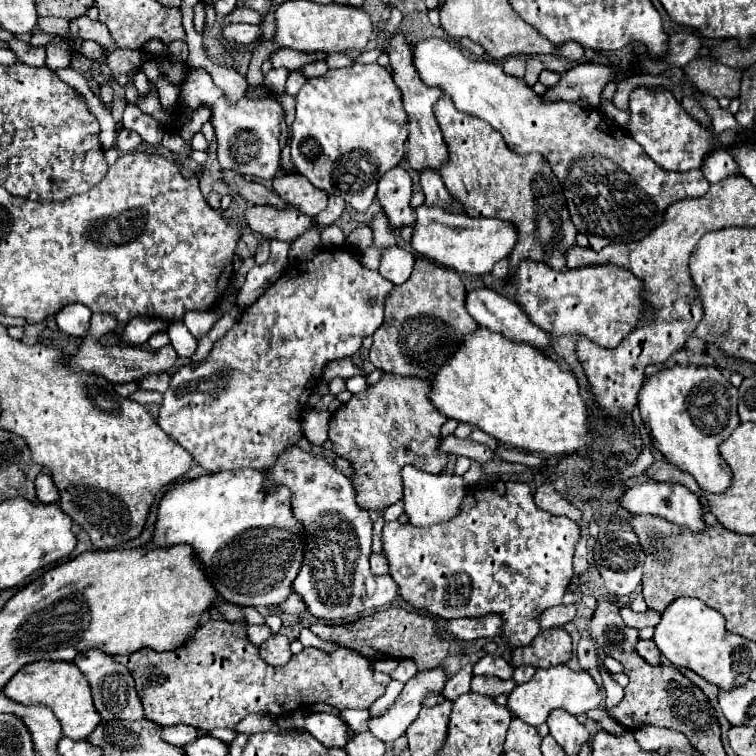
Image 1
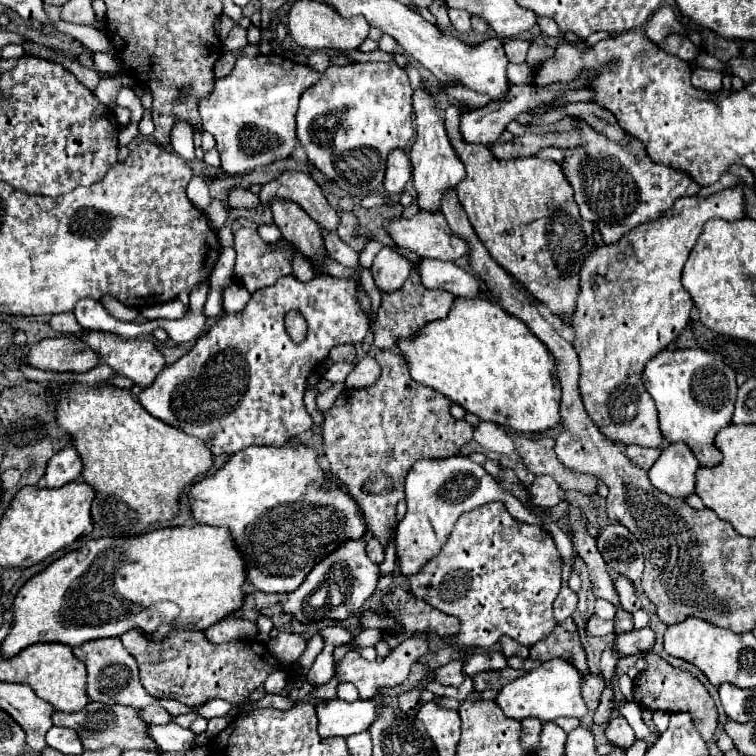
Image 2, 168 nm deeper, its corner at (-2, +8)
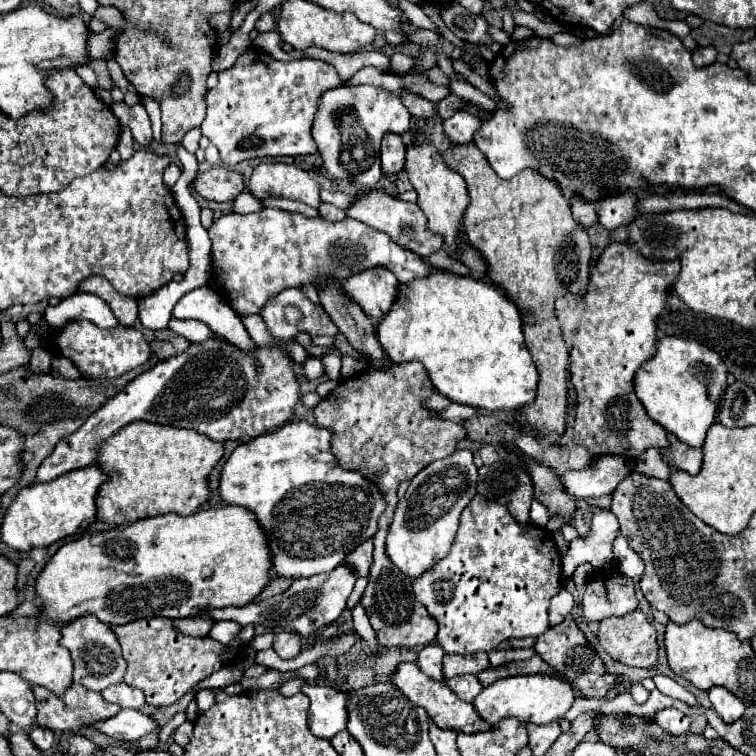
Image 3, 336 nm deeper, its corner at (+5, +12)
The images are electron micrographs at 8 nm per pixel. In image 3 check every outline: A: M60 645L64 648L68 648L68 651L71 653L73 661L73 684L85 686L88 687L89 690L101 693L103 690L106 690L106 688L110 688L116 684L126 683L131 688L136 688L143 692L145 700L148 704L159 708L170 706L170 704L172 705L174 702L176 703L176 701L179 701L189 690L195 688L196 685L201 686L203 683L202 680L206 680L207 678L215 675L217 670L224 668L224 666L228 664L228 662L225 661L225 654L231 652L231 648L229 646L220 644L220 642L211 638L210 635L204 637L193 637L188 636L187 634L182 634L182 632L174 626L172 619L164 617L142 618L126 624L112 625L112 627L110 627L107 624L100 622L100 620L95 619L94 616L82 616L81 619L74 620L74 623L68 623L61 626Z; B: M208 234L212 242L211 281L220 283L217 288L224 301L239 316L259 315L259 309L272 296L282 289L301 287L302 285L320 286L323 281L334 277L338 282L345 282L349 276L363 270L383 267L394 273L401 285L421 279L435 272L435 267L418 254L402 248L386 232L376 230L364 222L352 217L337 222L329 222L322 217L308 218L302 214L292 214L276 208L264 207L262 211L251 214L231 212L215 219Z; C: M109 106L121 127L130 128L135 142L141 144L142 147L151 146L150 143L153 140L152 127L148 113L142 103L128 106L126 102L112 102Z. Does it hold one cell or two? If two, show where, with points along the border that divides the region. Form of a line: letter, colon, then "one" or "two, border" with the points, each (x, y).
A: two, border (111, 627), (111, 631), (119, 643), (121, 653), (126, 662), (125, 682)
B: one
C: one

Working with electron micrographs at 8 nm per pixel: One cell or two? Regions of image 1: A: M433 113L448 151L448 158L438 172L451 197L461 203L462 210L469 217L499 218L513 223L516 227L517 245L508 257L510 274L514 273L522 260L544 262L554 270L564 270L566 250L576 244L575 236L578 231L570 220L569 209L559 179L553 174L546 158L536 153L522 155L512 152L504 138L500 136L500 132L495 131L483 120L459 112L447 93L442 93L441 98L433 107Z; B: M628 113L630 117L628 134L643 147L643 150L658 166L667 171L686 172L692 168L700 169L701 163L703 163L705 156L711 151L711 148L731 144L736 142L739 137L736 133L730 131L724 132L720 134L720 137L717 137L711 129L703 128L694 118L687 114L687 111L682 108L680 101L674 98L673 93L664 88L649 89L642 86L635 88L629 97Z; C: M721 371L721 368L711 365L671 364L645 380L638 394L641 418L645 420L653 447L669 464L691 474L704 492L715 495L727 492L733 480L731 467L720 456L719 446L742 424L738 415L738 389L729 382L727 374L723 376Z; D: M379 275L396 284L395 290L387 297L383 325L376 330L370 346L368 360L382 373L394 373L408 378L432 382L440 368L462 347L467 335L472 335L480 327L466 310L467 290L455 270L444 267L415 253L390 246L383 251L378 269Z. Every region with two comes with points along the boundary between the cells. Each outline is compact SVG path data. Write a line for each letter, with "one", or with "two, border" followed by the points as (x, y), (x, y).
A: one
B: one
C: one
D: two, border (416, 256), (410, 274), (402, 283), (396, 286)

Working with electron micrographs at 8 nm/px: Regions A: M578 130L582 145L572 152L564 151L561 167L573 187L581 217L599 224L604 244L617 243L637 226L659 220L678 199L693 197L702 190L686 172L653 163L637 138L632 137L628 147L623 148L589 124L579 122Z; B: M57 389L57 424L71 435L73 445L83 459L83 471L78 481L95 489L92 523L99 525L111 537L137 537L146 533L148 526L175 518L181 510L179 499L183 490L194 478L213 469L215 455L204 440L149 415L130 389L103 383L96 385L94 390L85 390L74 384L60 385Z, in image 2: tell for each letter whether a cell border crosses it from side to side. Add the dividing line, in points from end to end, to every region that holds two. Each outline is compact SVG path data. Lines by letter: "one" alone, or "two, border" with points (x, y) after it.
A: one
B: one

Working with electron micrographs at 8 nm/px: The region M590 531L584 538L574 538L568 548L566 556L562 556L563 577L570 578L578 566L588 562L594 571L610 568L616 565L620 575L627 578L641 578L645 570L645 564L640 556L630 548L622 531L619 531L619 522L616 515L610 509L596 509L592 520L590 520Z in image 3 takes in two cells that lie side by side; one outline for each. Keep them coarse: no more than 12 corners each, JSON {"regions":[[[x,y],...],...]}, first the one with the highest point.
{"regions":[[[596,509],[590,531],[562,556],[563,577],[588,562],[594,571],[613,565],[611,545],[619,522]],[[622,531],[611,545],[620,575],[641,578],[645,564]]]}

